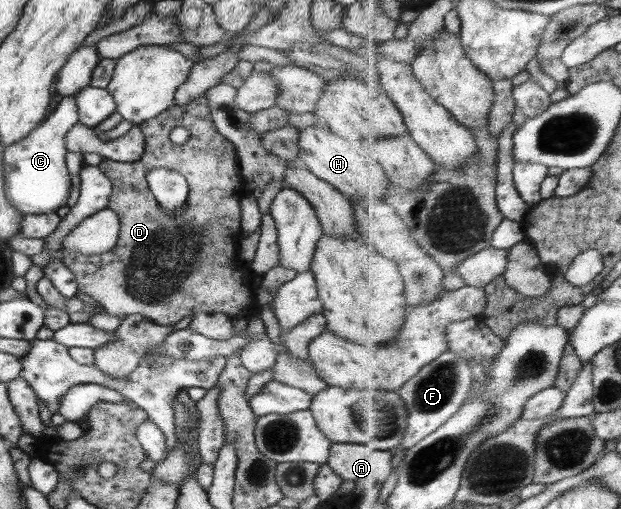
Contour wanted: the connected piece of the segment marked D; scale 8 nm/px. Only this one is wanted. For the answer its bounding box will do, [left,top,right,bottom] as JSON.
[61,95,259,326]

